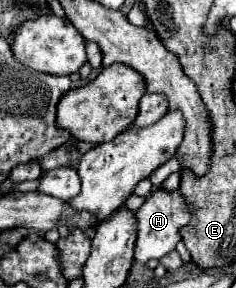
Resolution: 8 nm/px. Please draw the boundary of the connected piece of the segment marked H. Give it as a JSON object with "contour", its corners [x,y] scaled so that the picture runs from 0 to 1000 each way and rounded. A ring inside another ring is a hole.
{"contour":[[[661,656],[644,663],[636,684],[619,684],[610,712],[576,733],[576,858],[568,858],[568,899],[585,913],[619,913],[636,899],[678,899],[746,851],[763,844],[763,795],[805,774],[805,733],[788,712],[788,691],[771,684],[763,663],[703,663],[703,656]]]}

